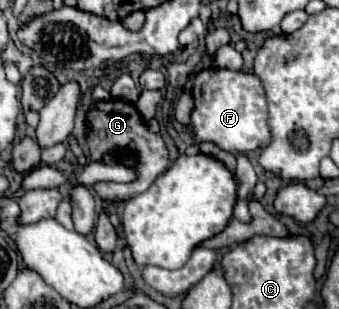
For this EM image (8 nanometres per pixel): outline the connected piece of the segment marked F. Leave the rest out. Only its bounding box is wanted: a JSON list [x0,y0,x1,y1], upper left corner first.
[187,69,271,153]

